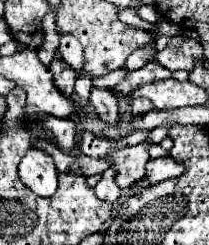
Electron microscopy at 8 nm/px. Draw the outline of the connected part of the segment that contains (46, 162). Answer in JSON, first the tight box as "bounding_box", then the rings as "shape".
{"bounding_box":[19,150,57,196],"shape":[[[29,150],[19,164],[21,182],[37,196],[51,196],[57,190],[57,168],[53,158],[43,150]]]}

